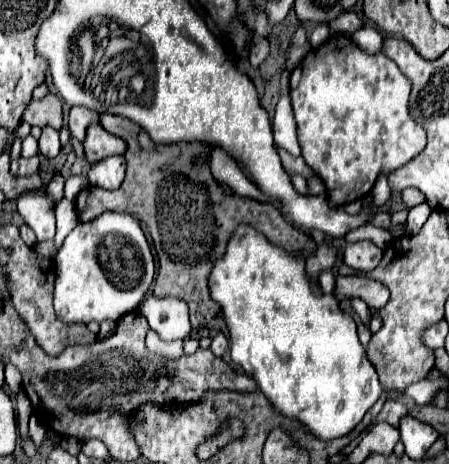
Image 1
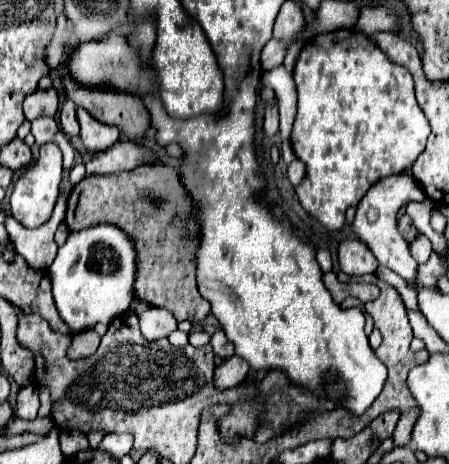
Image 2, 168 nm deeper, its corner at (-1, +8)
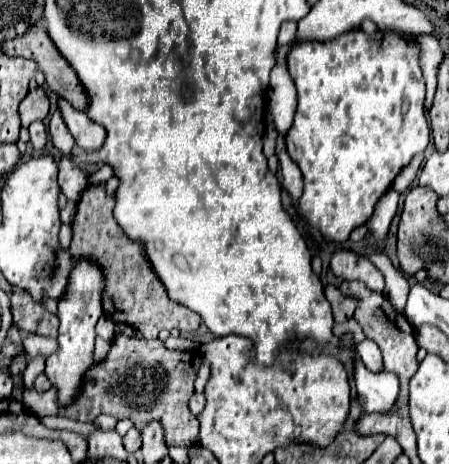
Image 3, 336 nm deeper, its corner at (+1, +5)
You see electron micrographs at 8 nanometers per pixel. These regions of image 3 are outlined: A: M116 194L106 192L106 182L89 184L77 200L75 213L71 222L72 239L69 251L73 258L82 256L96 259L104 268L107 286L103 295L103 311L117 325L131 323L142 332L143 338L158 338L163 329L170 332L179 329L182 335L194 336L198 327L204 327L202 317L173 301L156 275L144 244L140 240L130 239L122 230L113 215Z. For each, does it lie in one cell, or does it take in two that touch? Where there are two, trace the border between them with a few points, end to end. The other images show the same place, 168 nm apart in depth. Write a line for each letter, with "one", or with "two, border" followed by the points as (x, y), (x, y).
A: one

